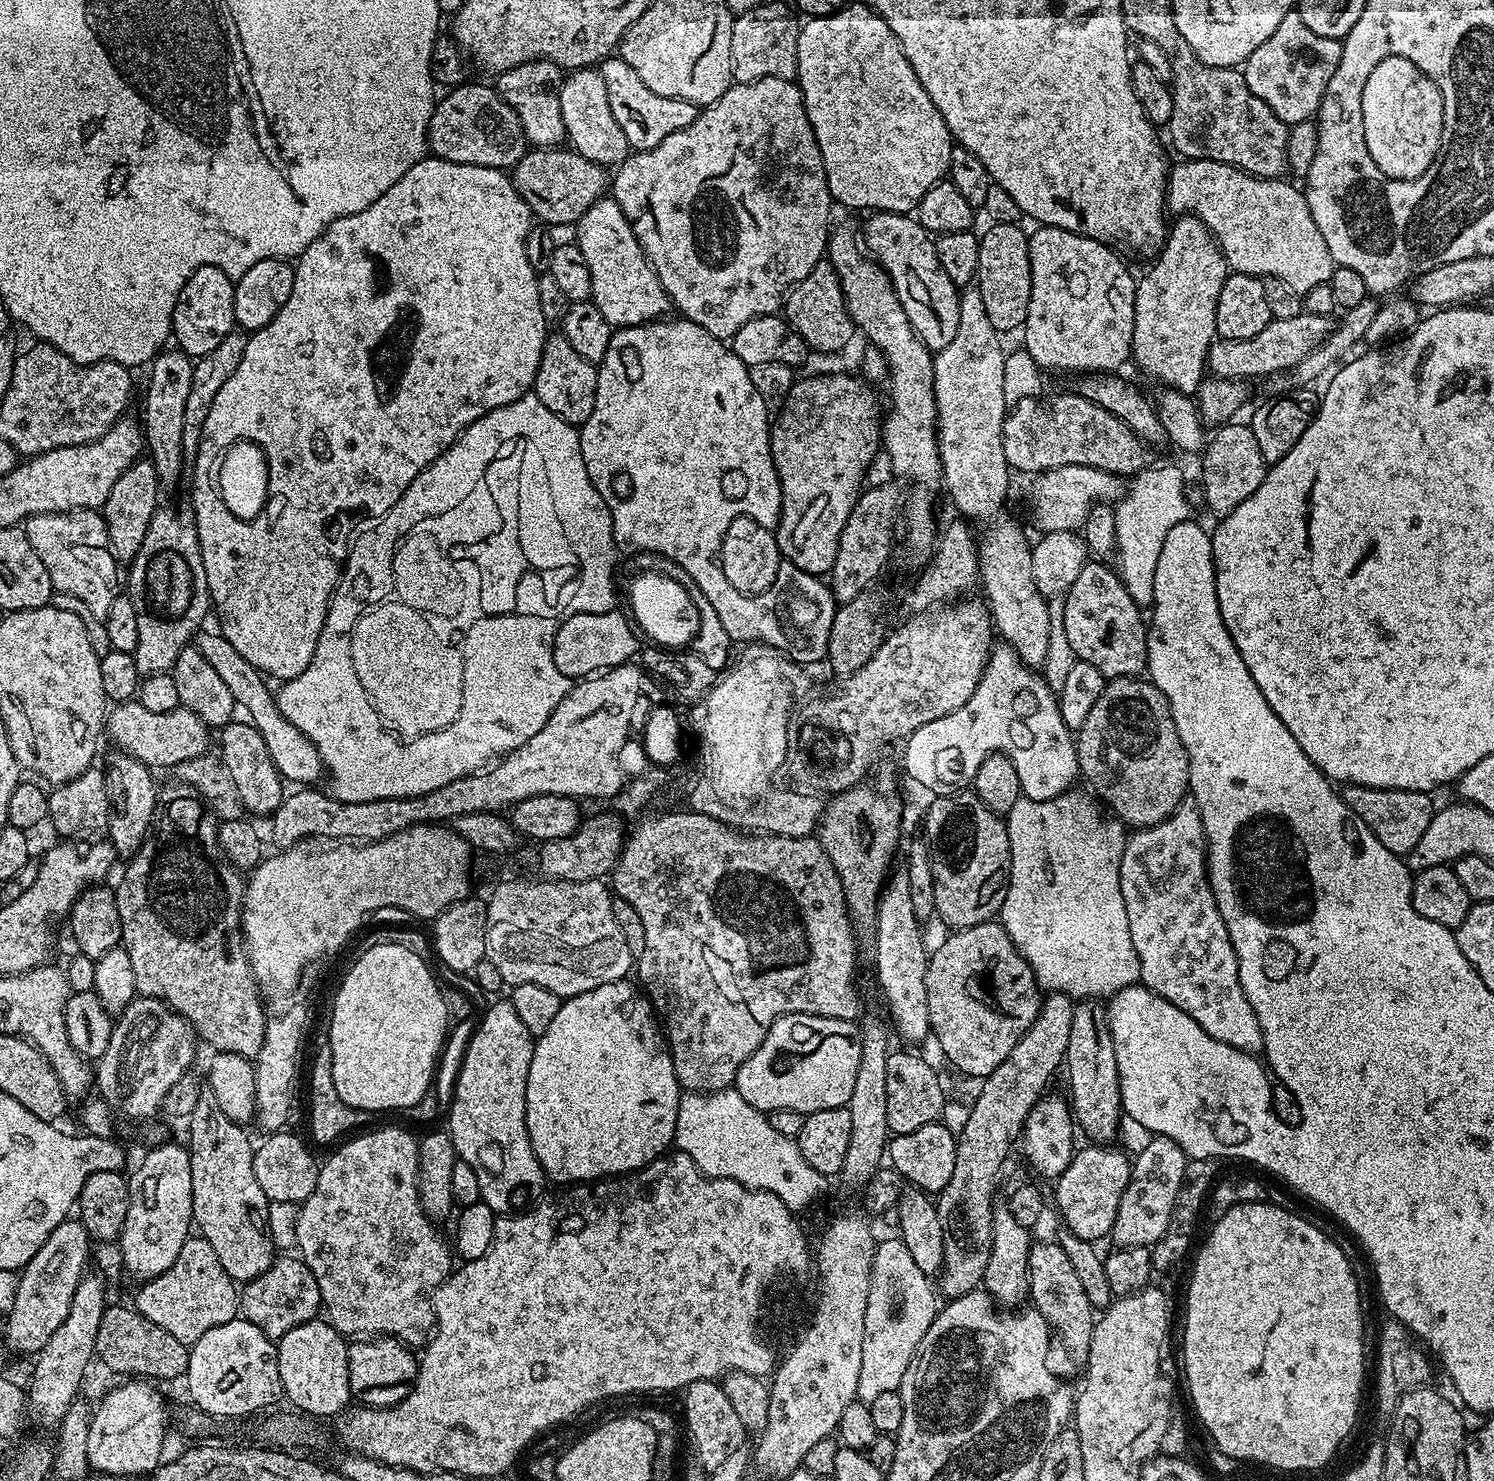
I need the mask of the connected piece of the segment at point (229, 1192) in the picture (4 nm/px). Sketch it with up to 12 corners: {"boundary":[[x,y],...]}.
{"boundary":[[201,1087],[192,1219],[237,1282],[272,1265],[245,1129]]}

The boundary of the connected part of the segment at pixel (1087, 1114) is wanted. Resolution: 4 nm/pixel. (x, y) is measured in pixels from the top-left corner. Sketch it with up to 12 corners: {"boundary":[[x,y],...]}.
{"boundary":[[1099,999],[1079,1001],[1063,1071],[1079,1131],[1122,1128],[1118,1058]]}

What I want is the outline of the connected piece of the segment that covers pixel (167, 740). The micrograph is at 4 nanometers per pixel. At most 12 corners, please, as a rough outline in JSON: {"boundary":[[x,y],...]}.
{"boundary":[[117,703],[106,736],[147,768],[175,769],[209,751],[189,708],[166,714]]}

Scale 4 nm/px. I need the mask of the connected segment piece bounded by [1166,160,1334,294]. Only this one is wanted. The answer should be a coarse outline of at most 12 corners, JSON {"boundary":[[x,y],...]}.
{"boundary":[[1213,160],[1169,171],[1232,272],[1303,294],[1334,265],[1303,191]]}

